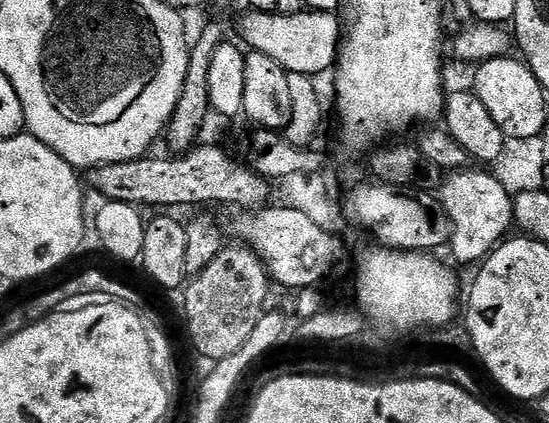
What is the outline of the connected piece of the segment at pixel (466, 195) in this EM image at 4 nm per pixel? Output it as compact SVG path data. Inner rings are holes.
M466 168L450 173L444 179L439 195L441 194L441 202L445 205L443 214L449 218L452 226L451 249L453 248L454 256L461 262L477 264L501 245L510 233L509 229L514 229L514 195L503 188L493 172L484 174L481 170L473 169Z

